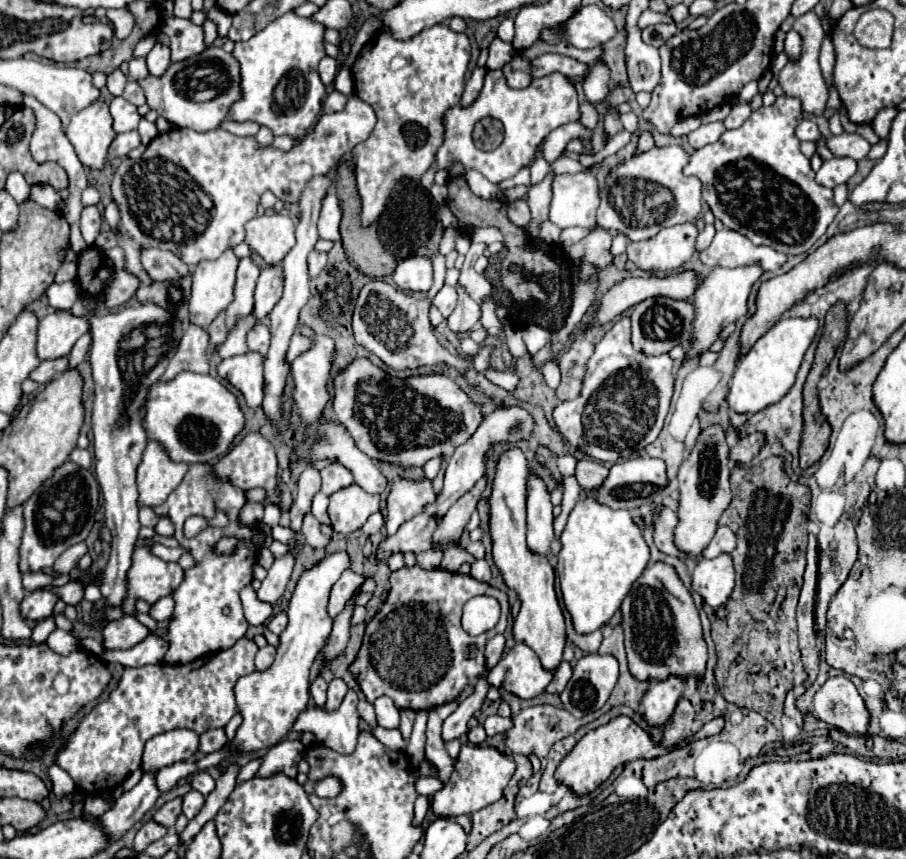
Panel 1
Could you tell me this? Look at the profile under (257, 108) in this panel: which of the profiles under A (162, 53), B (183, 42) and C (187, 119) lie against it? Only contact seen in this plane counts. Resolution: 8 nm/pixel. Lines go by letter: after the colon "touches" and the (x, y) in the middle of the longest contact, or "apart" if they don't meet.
A: apart
B: apart
C: touches (240, 83)

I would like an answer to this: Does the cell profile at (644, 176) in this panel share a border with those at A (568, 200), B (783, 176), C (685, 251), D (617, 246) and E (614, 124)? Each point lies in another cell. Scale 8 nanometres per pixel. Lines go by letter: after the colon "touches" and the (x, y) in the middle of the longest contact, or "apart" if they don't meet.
A: touches (600, 198)
B: touches (695, 177)
C: touches (661, 229)
D: touches (622, 233)
E: apart

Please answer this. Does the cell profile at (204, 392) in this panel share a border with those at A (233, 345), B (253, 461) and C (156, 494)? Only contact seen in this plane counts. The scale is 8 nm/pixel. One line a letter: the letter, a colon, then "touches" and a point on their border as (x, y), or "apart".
A: apart
B: touches (223, 456)
C: touches (167, 453)

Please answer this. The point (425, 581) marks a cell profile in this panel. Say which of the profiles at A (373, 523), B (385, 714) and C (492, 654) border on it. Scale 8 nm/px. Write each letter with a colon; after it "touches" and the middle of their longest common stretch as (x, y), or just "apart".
A: apart
B: touches (390, 698)
C: touches (484, 648)

